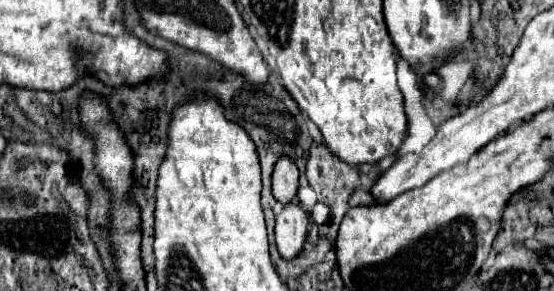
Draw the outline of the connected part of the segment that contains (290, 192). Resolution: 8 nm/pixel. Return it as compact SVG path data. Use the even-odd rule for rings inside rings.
M281 156L273 170L273 198L281 204L295 200L299 188L299 170L289 156Z

